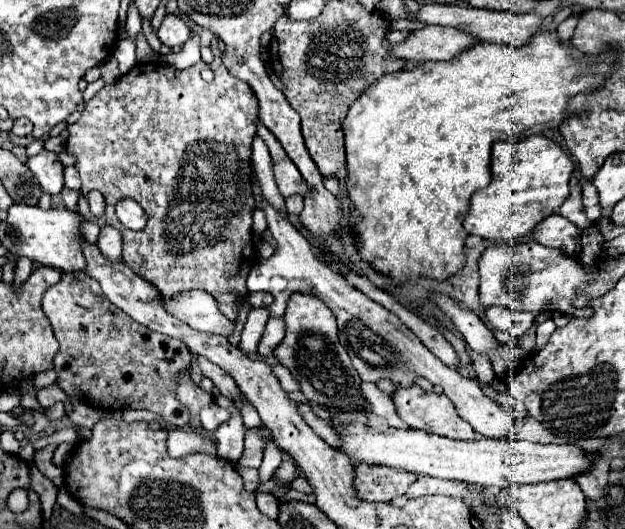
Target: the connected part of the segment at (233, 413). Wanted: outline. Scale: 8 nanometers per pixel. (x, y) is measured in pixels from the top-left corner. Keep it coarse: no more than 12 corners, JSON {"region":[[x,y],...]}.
{"region":[[214,395],[230,419],[216,433],[218,455],[238,461],[244,449],[246,427],[234,401]]}

